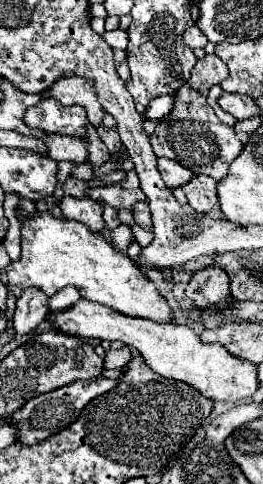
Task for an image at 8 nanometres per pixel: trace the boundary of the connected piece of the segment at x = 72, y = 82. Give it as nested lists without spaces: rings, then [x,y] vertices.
[[[80,76],[60,78],[48,90],[44,90],[44,94],[48,94],[50,98],[54,98],[54,100],[58,100],[62,104],[80,104],[80,106],[86,108],[88,120],[94,126],[100,126],[100,122],[102,122],[102,126],[106,130],[116,130],[116,120],[108,112],[104,114],[102,106],[96,100],[94,86],[86,78],[80,78]]]

